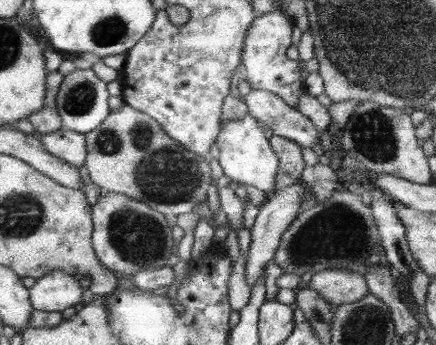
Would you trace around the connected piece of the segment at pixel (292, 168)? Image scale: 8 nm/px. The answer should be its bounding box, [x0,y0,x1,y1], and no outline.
[270,135,306,194]

